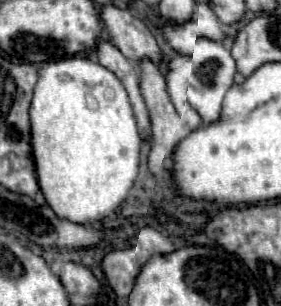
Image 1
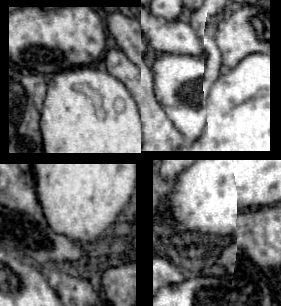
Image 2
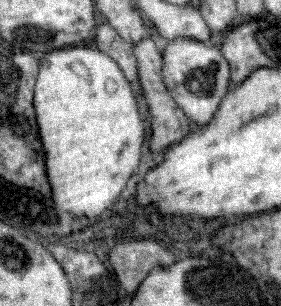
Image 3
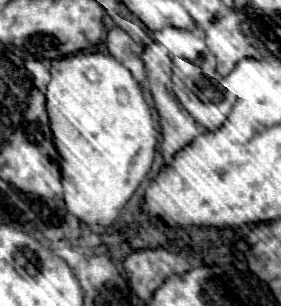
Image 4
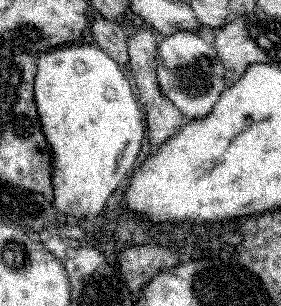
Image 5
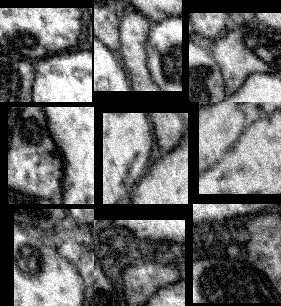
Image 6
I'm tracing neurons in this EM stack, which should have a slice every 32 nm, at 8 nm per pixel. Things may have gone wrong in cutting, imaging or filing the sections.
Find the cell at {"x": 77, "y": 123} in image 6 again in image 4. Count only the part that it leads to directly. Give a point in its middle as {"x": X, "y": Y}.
{"x": 105, "y": 132}

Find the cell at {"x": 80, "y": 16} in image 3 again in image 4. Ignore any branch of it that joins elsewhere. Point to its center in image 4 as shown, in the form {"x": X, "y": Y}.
{"x": 49, "y": 27}

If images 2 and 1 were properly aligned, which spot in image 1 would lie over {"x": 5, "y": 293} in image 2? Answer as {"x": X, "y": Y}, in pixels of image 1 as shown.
{"x": 8, "y": 277}

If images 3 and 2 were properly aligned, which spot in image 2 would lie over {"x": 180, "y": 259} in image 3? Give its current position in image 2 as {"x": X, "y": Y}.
{"x": 190, "y": 279}

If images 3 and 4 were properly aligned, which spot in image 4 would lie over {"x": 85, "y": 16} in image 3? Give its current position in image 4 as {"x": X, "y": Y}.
{"x": 97, "y": 23}

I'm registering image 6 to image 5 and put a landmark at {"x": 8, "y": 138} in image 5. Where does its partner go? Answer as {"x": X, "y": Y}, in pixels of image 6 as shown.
{"x": 15, "y": 143}

